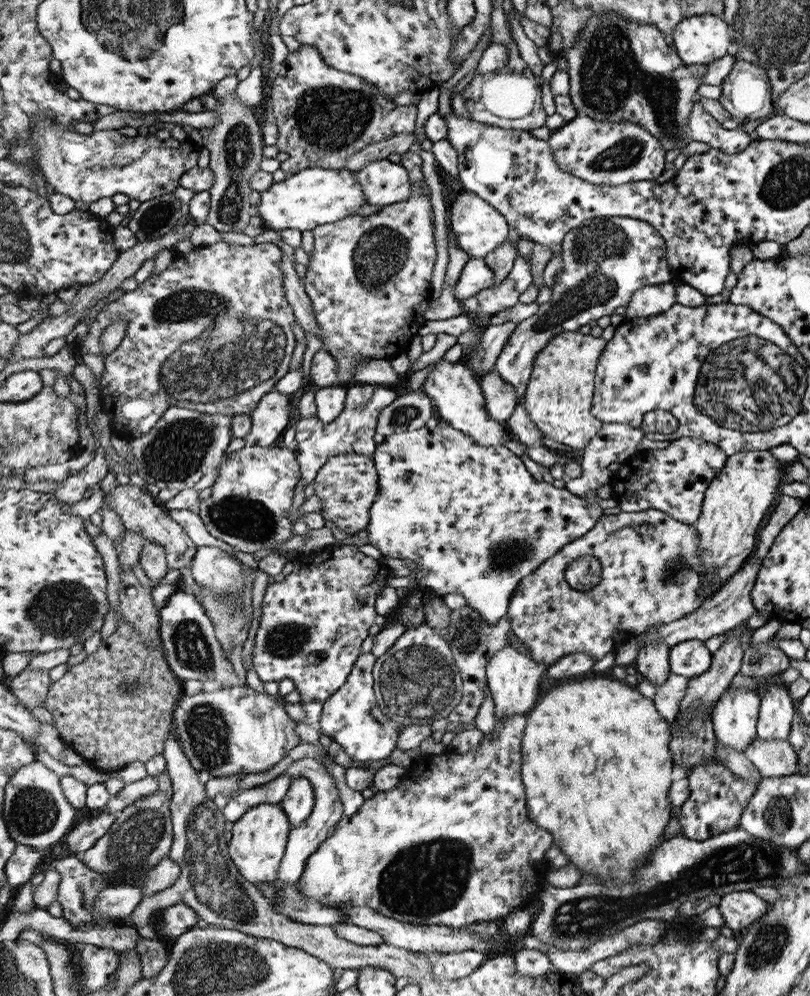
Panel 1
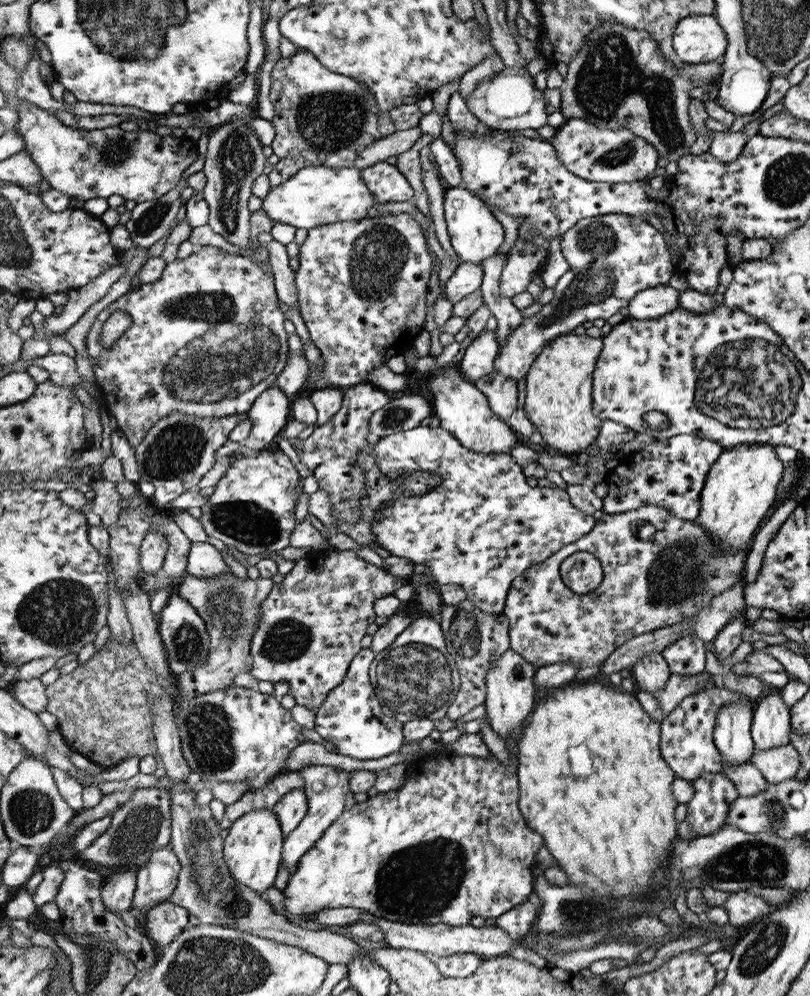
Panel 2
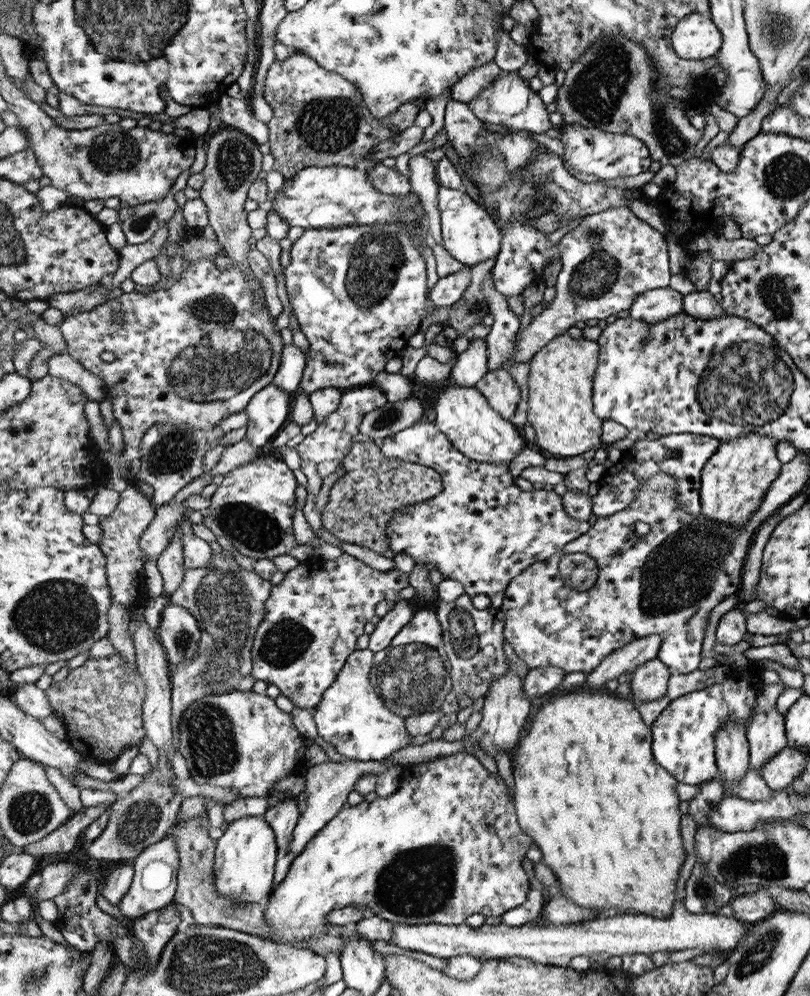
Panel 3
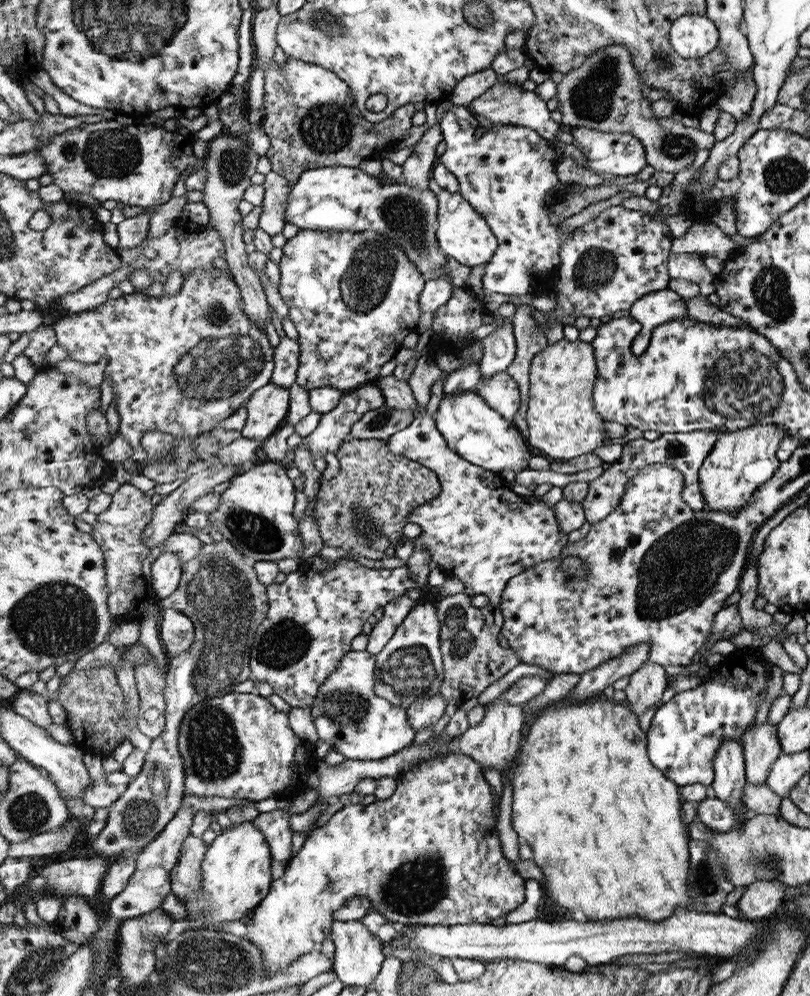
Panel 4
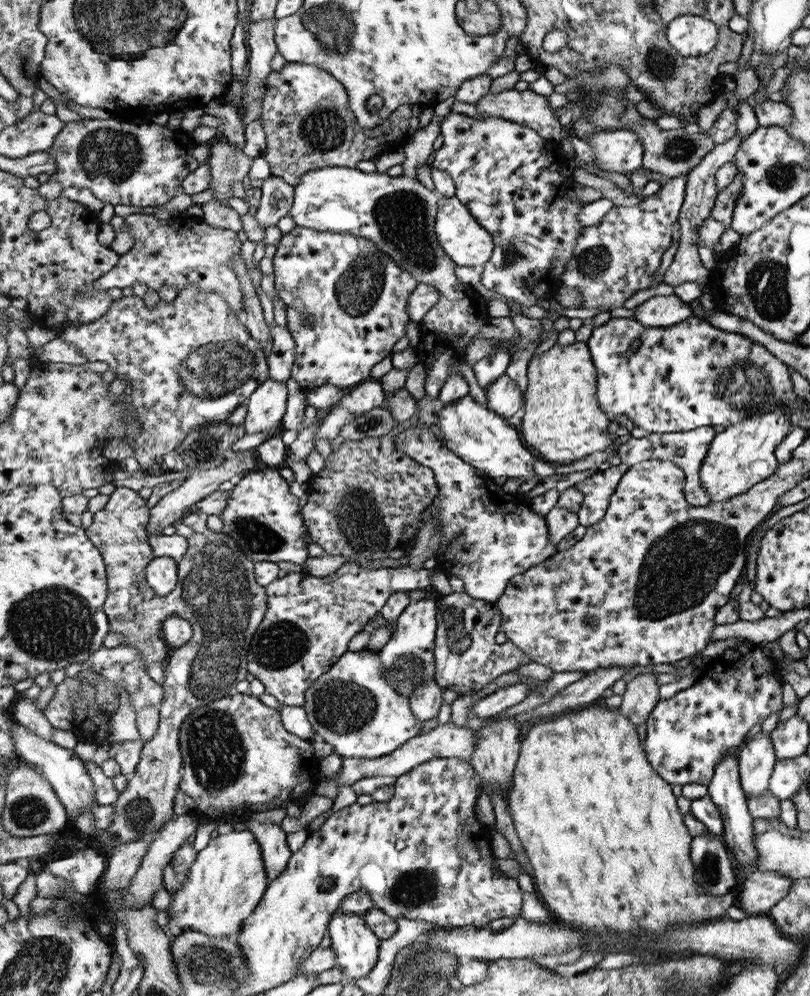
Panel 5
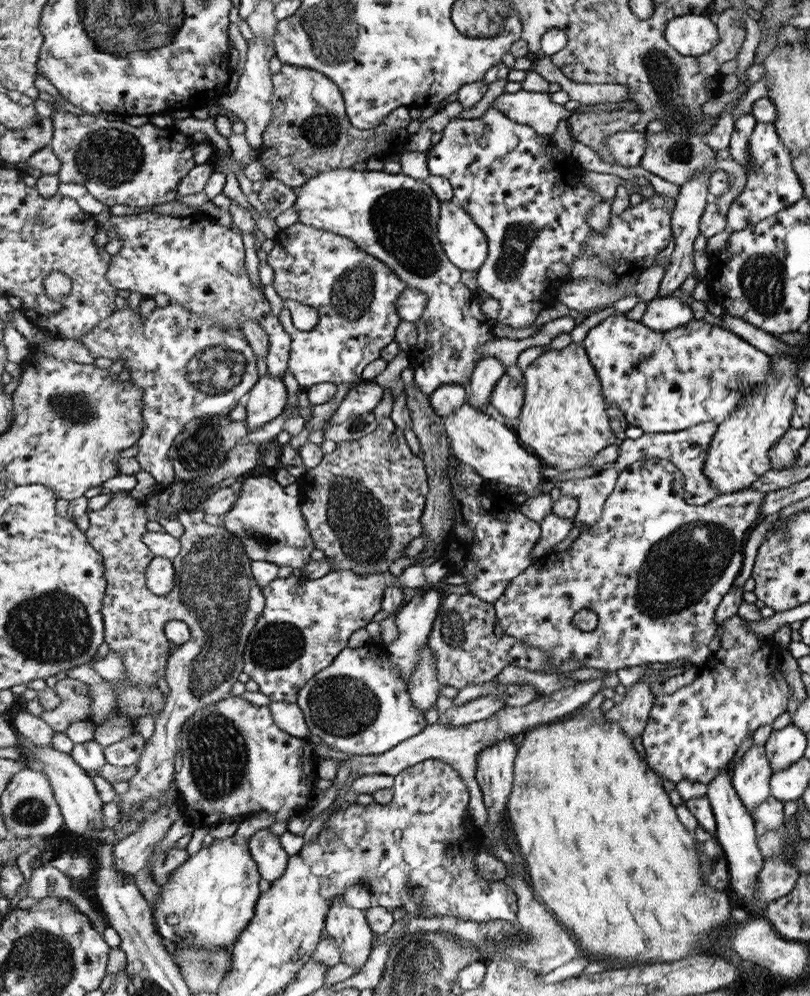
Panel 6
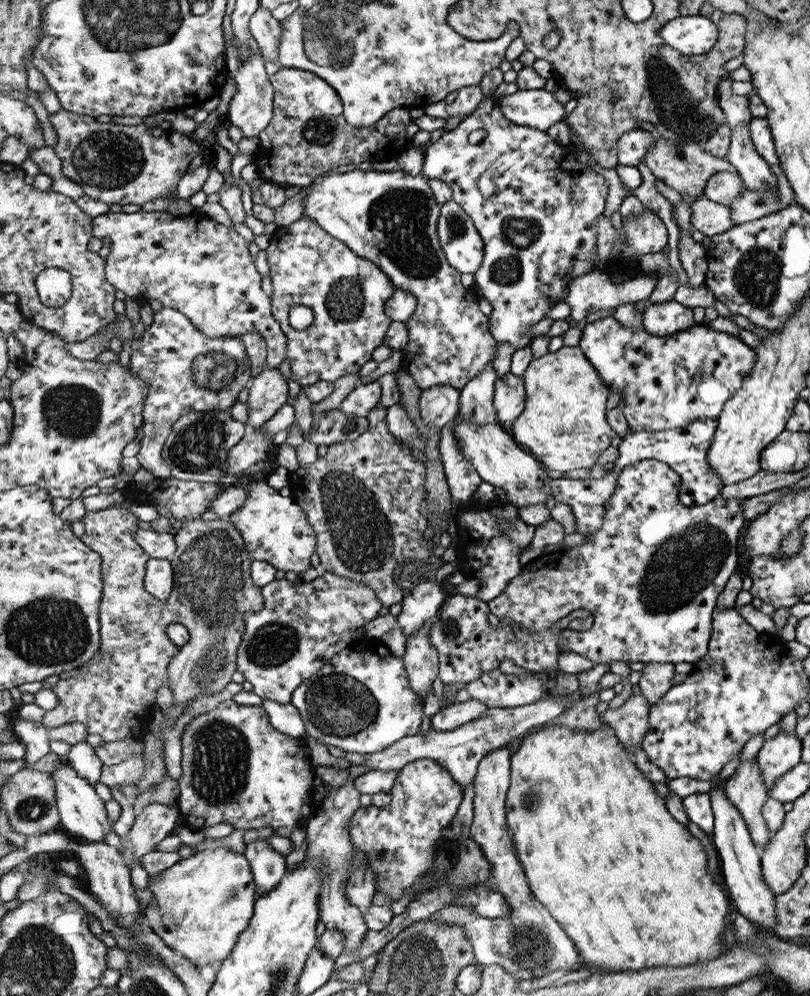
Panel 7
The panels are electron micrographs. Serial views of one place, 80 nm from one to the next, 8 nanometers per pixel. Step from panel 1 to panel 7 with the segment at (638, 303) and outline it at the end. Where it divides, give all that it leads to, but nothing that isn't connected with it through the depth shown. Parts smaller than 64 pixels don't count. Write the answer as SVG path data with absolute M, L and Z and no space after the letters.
M674 299L660 304L650 303L643 312L643 328L656 336L682 332L694 325L692 308Z

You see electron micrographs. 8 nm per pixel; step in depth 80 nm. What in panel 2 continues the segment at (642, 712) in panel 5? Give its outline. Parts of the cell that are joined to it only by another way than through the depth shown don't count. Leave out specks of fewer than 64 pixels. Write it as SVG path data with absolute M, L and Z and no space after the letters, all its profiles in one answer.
M661 652L641 658L632 668L635 692L645 690L655 696L660 692L672 675Z

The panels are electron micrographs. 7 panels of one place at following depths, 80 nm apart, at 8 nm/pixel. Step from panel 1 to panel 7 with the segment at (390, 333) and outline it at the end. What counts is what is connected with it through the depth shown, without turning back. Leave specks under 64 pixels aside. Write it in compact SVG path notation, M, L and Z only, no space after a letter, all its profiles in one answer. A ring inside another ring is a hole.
M301 217L294 223L288 226L277 226L274 233L269 236L269 246L267 249L267 263L270 269L269 275L272 280L272 304L273 304L273 315L276 320L279 321L283 332L287 335L287 359L291 364L291 374L294 374L294 380L300 384L302 387L310 386L314 383L319 383L320 381L326 381L333 383L337 378L341 376L346 376L350 373L356 373L362 368L365 362L368 362L372 358L372 353L375 348L383 344L384 336L386 330L388 330L388 325L394 321L386 313L386 302L390 300L391 296L394 294L396 288L387 273L383 271L374 261L364 259L359 256L359 254L352 253L352 250L348 248L348 245L344 244L342 240L336 240L336 237L332 236L326 231L321 225L316 224L315 220L308 217ZM293 306L307 306L312 309L314 313L314 322L305 328L304 330L296 330L290 326L288 322L288 312Z

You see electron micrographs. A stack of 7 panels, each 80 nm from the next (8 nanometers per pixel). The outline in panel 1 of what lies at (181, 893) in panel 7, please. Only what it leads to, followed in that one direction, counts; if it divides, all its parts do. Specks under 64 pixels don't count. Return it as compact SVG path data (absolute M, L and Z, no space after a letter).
M259 804L245 812L237 820L232 831L232 838L228 845L228 854L237 867L238 877L244 877L248 882L257 885L259 882L273 884L278 878L279 864L285 855L291 824L281 804Z

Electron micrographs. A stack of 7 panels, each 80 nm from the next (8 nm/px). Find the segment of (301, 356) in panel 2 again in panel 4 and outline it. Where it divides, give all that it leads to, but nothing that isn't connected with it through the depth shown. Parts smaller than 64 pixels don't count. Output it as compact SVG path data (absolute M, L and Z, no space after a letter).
M285 335L275 347L275 353L276 364L271 374L271 382L291 388L299 370L299 343Z

